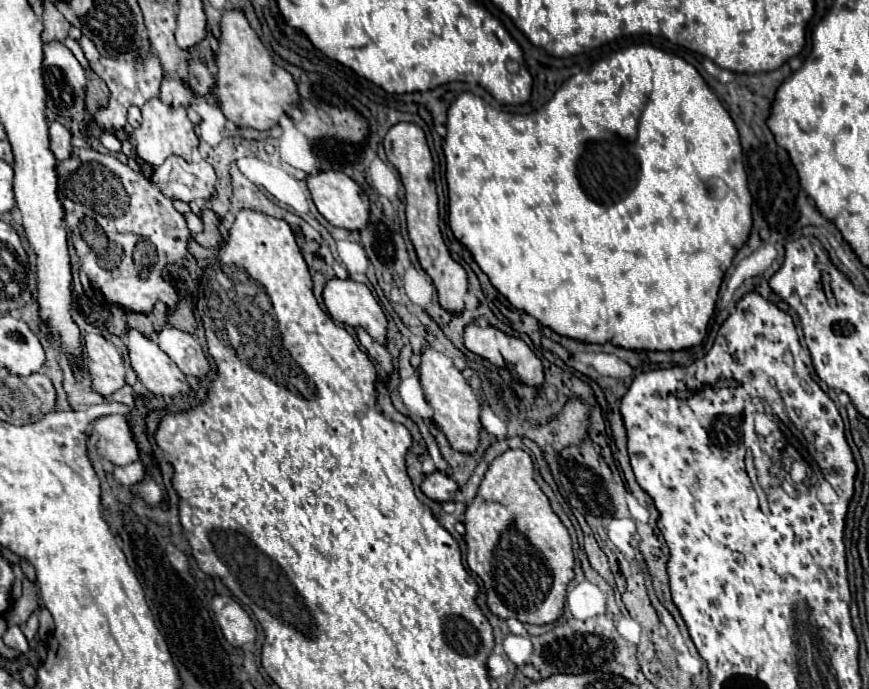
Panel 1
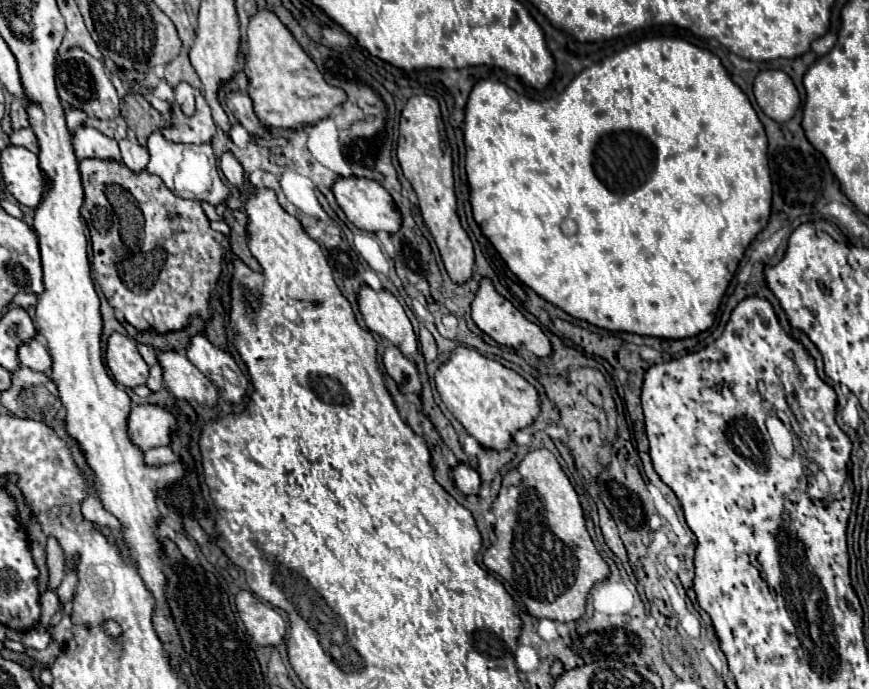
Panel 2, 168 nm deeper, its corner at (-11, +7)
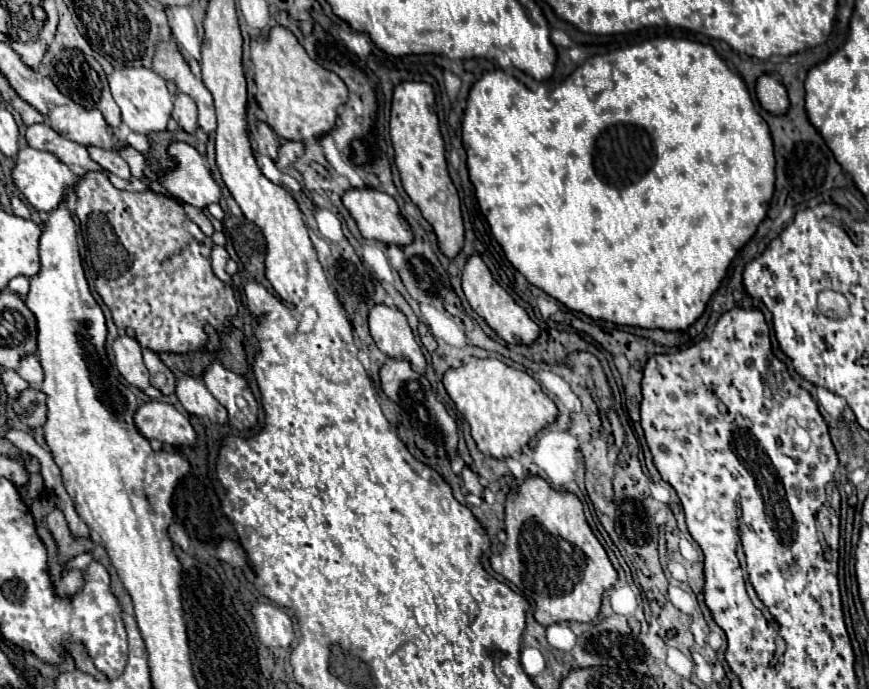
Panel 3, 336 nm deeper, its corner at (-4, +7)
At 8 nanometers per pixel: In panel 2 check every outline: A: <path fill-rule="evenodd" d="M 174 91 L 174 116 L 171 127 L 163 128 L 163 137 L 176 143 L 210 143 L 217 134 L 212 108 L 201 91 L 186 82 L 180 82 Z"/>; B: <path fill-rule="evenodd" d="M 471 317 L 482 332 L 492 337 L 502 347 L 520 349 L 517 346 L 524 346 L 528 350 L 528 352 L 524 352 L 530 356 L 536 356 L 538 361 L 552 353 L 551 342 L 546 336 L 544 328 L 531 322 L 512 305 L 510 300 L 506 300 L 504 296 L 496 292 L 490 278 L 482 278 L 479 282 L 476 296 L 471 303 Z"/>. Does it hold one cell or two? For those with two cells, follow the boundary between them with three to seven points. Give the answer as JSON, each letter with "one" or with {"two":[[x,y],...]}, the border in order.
{"A":{"two":[[196,90],[194,92],[195,110],[191,115],[186,115],[176,105],[174,106]]},"B":"one"}

